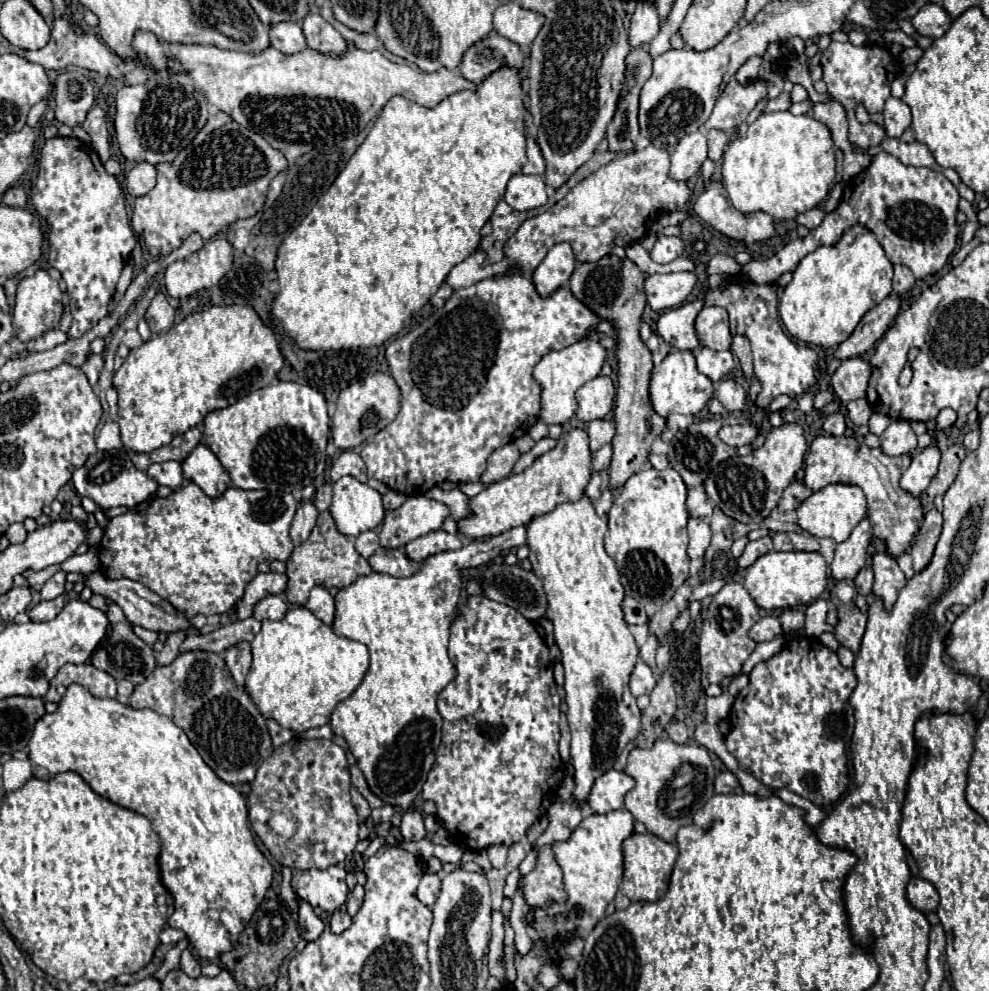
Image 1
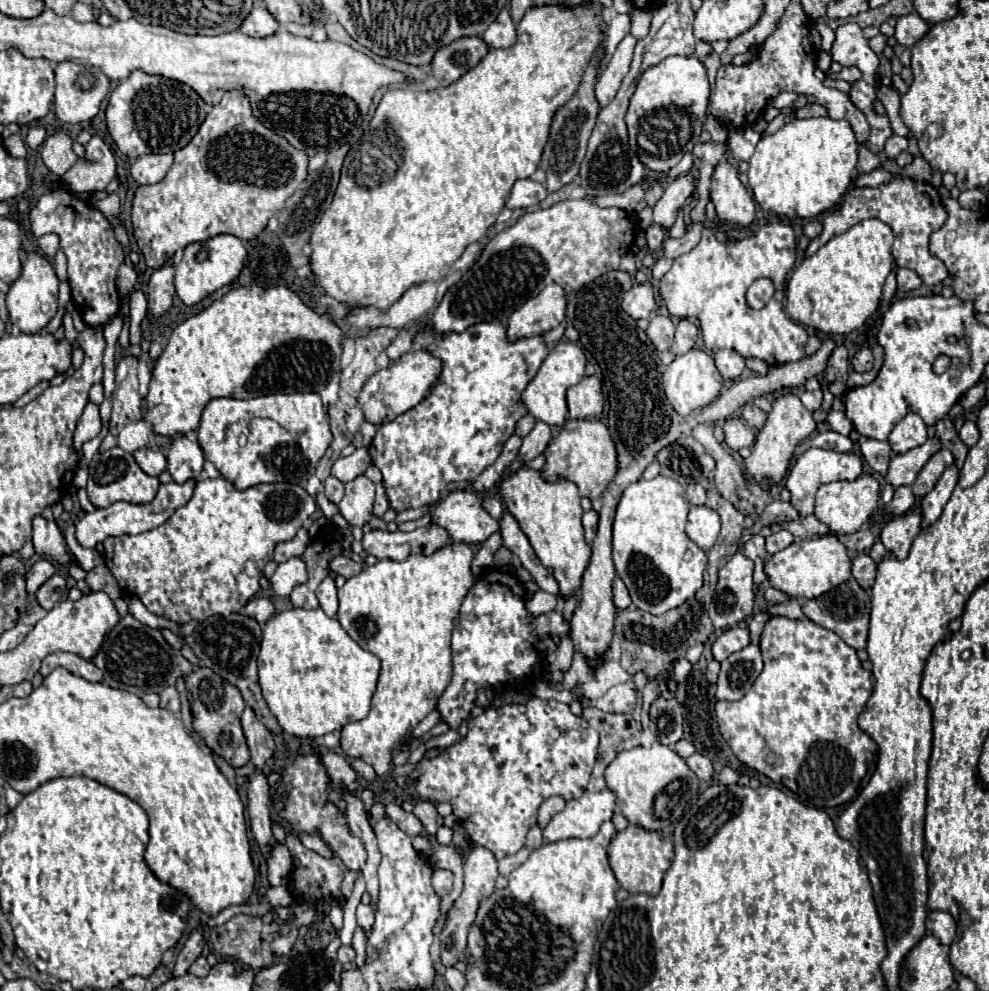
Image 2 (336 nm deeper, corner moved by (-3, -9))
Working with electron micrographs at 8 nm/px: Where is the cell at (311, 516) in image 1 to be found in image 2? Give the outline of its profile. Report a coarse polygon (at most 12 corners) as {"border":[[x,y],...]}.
{"border":[[308,528],[276,546],[274,560],[286,562],[302,556],[310,542]]}

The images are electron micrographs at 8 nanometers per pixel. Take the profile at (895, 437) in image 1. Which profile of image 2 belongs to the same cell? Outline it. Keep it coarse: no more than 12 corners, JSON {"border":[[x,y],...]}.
{"border":[[918,414],[902,418],[888,436],[890,448],[904,454],[928,440]]}

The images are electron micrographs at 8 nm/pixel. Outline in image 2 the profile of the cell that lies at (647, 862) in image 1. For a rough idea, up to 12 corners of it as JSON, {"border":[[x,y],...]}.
{"border":[[630,824],[608,858],[630,894],[656,896],[674,858],[670,836]]}

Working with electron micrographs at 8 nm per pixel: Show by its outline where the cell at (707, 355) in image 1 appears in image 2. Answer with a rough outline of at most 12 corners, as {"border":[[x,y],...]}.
{"border":[[720,350],[714,362],[724,380],[736,380],[744,358],[734,350]]}

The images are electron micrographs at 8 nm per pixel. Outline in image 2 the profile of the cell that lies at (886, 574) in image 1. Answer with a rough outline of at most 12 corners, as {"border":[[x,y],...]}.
{"border":[[920,510],[892,518],[880,538],[904,560],[920,532]]}

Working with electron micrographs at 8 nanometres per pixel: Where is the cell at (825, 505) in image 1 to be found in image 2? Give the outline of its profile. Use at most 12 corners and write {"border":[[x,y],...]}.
{"border":[[870,474],[820,486],[814,516],[854,534],[880,500]]}

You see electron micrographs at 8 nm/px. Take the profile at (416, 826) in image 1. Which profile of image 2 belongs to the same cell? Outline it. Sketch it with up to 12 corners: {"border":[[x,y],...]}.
{"border":[[418,802],[412,812],[426,836],[442,826],[432,802]]}

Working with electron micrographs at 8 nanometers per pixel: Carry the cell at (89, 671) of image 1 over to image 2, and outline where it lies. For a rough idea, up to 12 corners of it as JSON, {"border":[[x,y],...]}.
{"border":[[54,652],[42,660],[40,674],[48,676],[54,668],[72,674],[102,682],[102,672],[88,660]]}

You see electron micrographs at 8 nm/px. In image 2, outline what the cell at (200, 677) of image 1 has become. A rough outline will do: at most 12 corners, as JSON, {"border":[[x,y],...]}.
{"border":[[212,668],[186,676],[192,728],[232,768],[250,762],[240,690]]}

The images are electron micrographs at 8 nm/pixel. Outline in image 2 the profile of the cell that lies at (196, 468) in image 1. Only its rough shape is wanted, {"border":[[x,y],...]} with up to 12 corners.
{"border":[[172,440],[166,458],[176,484],[200,480],[206,460],[198,442]]}

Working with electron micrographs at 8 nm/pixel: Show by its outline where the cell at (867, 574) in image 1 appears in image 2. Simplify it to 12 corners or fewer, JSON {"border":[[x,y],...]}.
{"border":[[868,554],[852,560],[852,576],[868,590],[874,586],[876,562]]}

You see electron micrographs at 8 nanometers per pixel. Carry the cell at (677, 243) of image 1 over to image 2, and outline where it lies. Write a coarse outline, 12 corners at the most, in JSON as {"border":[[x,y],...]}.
{"border":[[664,228],[646,230],[648,250],[660,252],[666,238]]}

